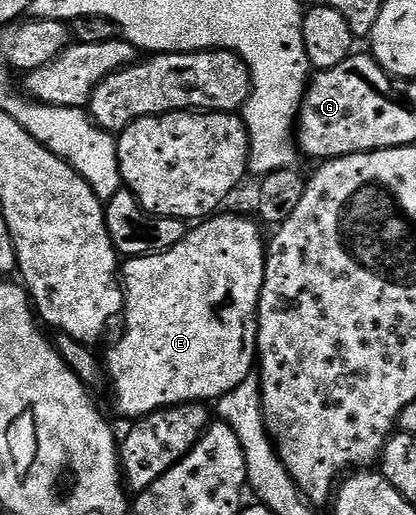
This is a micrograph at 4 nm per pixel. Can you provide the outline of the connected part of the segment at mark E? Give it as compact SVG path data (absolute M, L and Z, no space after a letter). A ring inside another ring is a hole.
M216 213L214 216L200 221L196 228L188 229L187 234L171 250L160 254L150 254L144 258L129 258L121 266L121 289L125 299L125 309L121 315L121 323L127 331L123 334L120 342L115 342L105 354L105 374L109 379L109 386L115 389L115 410L124 414L130 420L144 418L146 414L152 414L163 410L167 406L182 406L185 402L210 403L225 396L225 392L233 392L241 380L252 377L257 366L257 328L259 327L259 297L263 287L265 276L265 264L267 255L265 253L265 238L259 235L260 227L254 221L242 218L239 214Z

